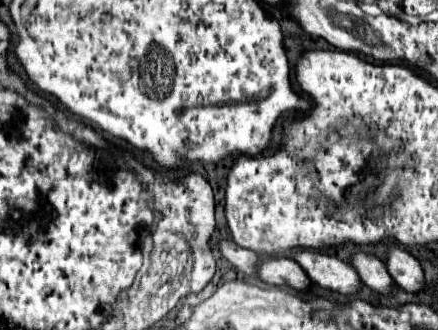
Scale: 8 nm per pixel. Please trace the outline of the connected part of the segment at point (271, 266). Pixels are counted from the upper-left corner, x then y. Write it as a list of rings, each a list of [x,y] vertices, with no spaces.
[[[263,259],[259,267],[259,279],[269,285],[285,285],[295,291],[307,291],[311,287],[311,279],[301,269],[301,265],[293,259]]]

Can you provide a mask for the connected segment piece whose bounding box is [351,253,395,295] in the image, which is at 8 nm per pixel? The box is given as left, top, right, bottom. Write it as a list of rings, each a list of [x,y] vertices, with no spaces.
[[[357,253],[357,255],[351,257],[351,265],[357,269],[361,281],[367,287],[371,287],[373,291],[377,291],[381,295],[391,295],[393,293],[395,281],[377,257],[367,255],[367,253]]]

